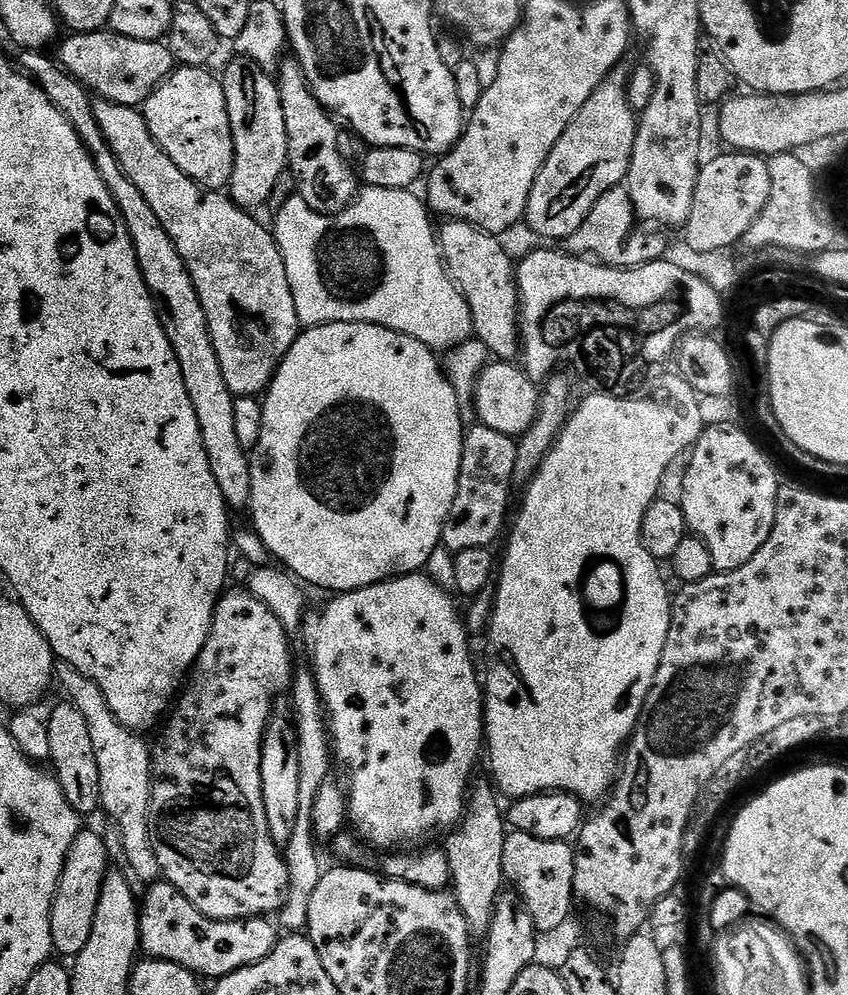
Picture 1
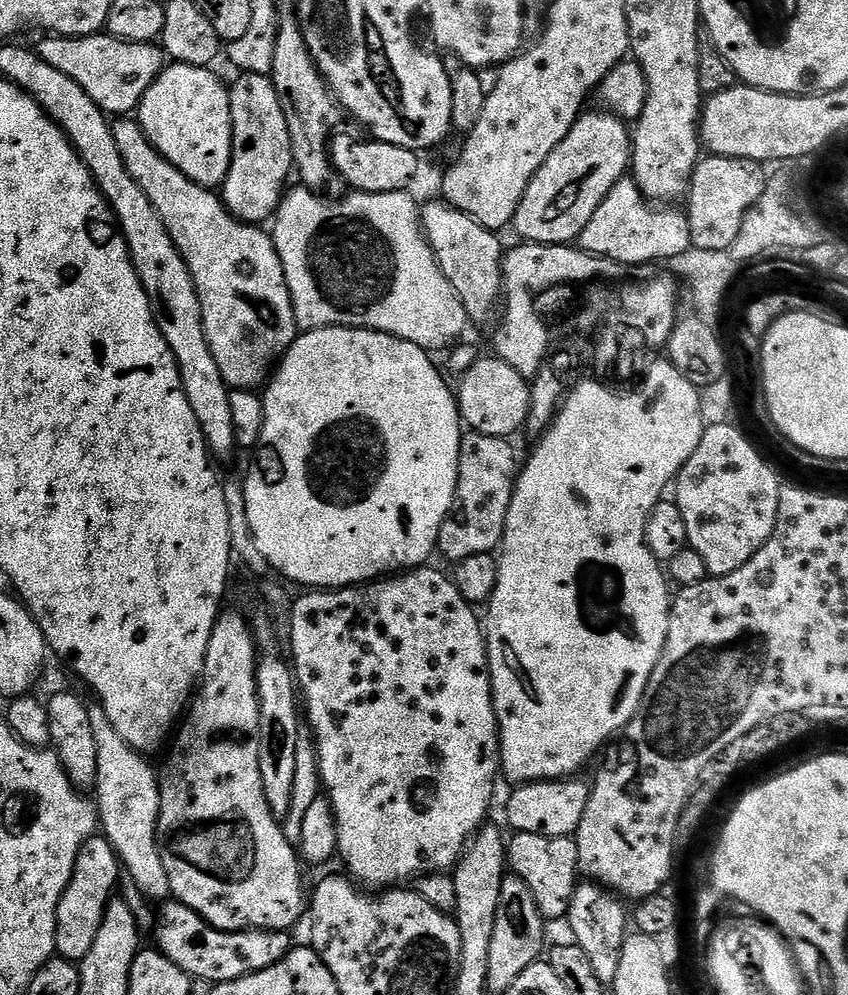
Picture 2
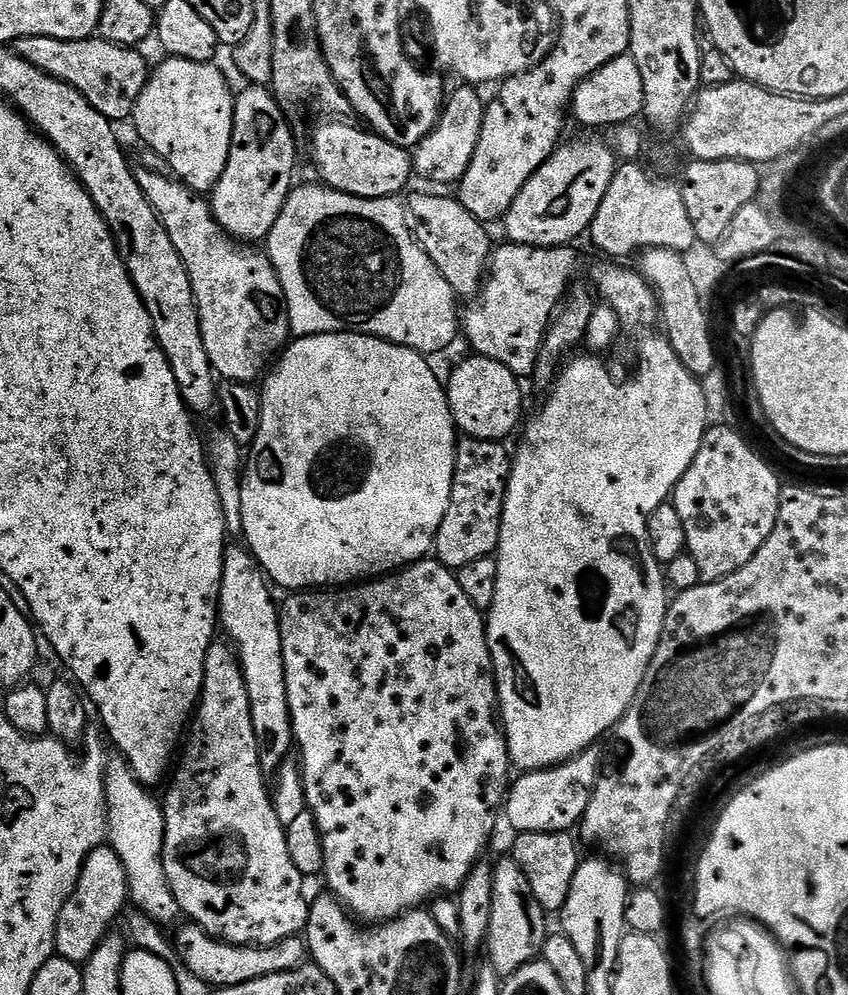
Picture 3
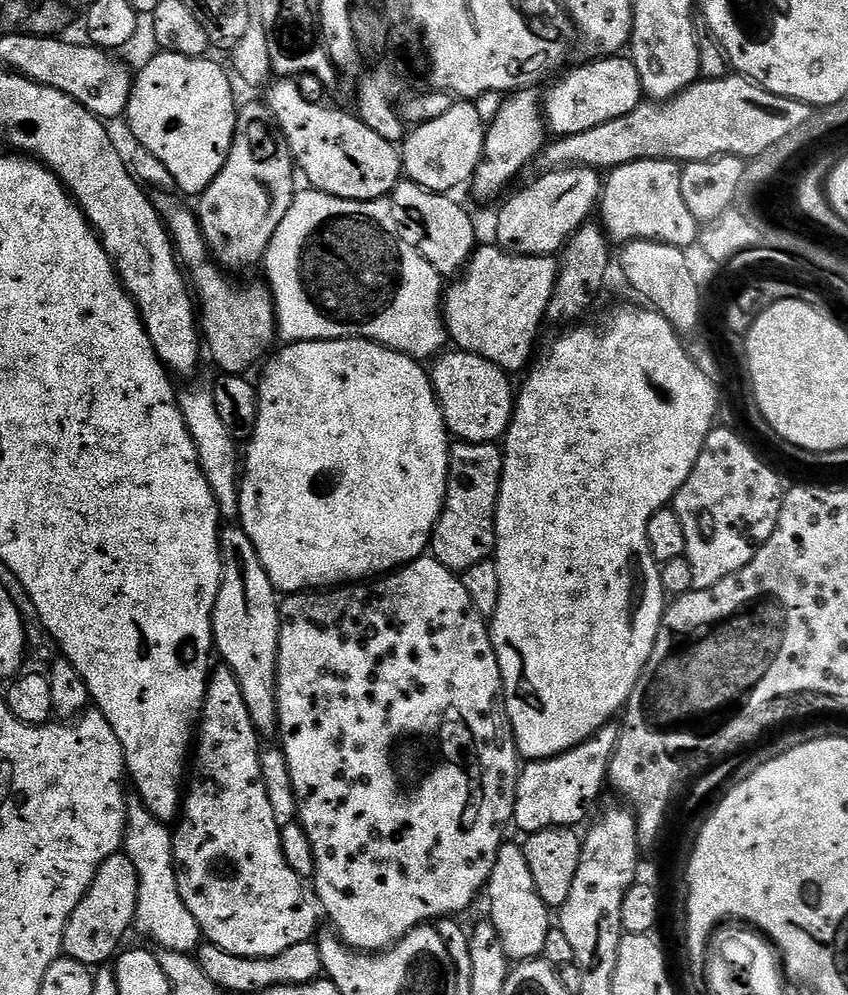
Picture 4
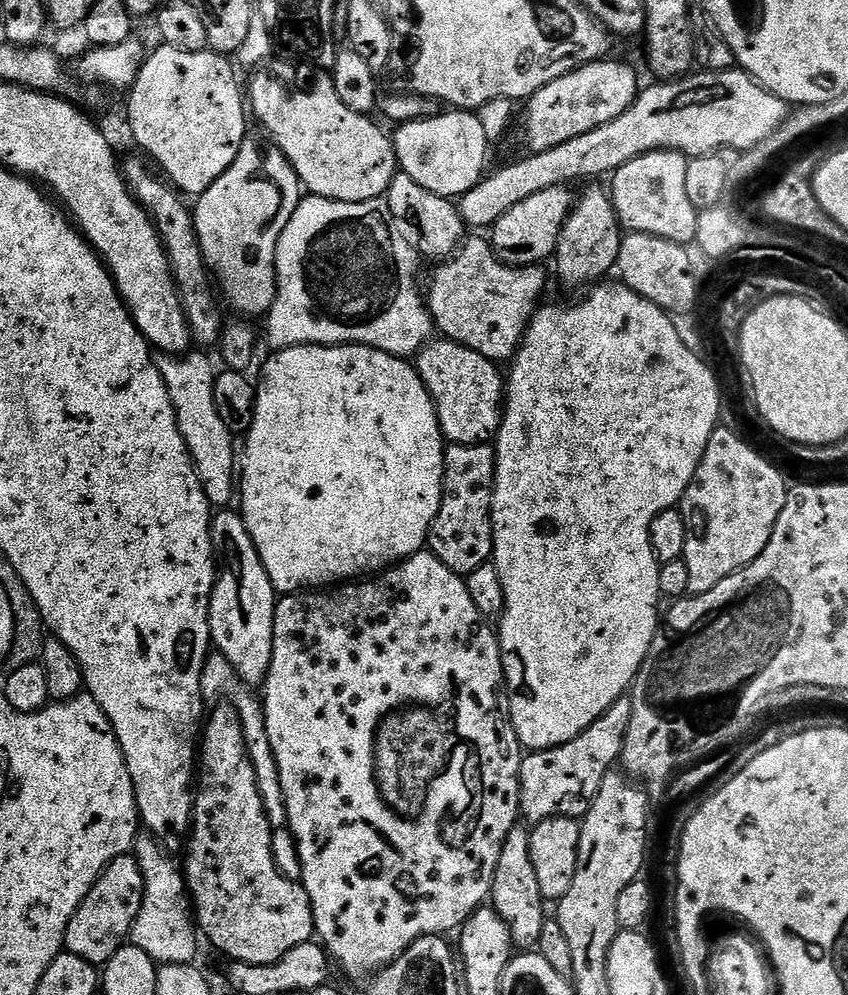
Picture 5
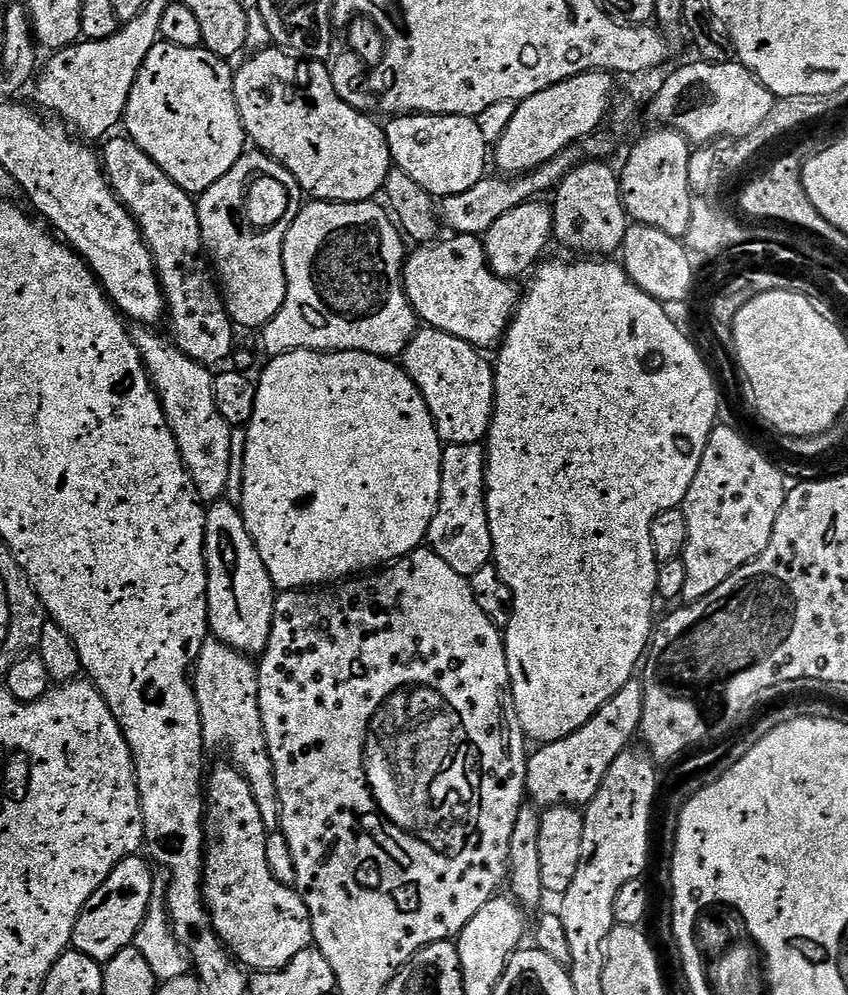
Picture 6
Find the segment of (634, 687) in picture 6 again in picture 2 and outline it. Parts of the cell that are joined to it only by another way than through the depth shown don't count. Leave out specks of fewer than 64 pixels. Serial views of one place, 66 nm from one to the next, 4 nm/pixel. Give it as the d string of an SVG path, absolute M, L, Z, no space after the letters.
M580 778L533 780L531 784L521 784L513 789L504 804L504 816L513 833L575 837L578 822L582 822L582 814L586 811L590 791L587 783L583 784Z

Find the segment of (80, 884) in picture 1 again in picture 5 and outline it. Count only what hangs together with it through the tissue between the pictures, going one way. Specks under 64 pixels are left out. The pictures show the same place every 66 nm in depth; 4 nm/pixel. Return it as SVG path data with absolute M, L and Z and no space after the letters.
M135 855L119 856L98 878L98 882L86 894L82 906L70 918L70 926L64 935L64 948L86 958L97 966L108 963L119 948L129 943L131 927L142 908L144 896L143 874Z

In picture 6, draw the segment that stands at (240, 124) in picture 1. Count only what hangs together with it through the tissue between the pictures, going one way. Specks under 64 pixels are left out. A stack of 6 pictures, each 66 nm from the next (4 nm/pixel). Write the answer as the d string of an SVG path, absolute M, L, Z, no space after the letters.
M259 150L245 151L225 176L199 193L196 209L204 251L218 277L228 316L237 329L267 329L274 314L282 310L282 302L286 302L284 239L301 207L302 193L294 174L290 174L290 170L283 168L273 156Z

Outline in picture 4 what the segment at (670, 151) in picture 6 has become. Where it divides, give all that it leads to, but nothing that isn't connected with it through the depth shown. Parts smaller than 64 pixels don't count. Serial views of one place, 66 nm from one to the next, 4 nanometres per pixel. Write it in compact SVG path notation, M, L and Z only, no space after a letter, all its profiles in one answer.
M639 160L611 169L598 205L598 220L609 241L623 246L631 240L656 240L682 249L697 243L702 228L682 198L680 170L675 160Z

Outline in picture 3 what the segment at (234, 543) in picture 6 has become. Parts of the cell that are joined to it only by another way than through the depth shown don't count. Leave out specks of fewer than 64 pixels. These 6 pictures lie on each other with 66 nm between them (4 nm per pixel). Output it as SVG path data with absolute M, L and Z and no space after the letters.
M247 547L224 549L224 573L220 583L218 624L225 632L240 662L250 698L250 722L254 722L254 738L258 738L260 767L272 774L293 751L290 702L286 698L286 666L280 637L280 614L277 601L272 601L273 589L260 563Z

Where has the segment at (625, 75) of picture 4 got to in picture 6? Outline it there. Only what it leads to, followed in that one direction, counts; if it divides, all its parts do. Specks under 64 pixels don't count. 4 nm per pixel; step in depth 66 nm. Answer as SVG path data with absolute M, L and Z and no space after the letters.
M583 72L519 101L514 118L494 144L494 158L496 154L496 164L501 168L497 169L509 177L522 176L550 162L550 158L562 154L577 142L587 140L609 115L614 99L612 80L611 72Z

